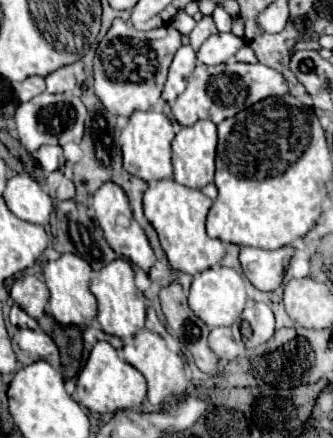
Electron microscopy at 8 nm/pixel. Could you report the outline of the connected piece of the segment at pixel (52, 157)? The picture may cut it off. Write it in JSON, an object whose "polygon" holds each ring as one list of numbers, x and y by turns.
{"polygon":[[41,146,35,152,35,158,37,158,37,162,41,164,41,168,47,174,47,172,59,170,59,158,61,158,61,154,63,154,61,146]]}

